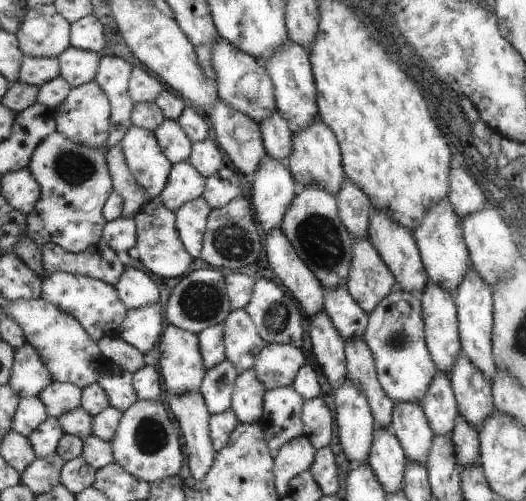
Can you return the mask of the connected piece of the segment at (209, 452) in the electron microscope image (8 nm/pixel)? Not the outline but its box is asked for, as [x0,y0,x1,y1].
[166,390,218,485]

